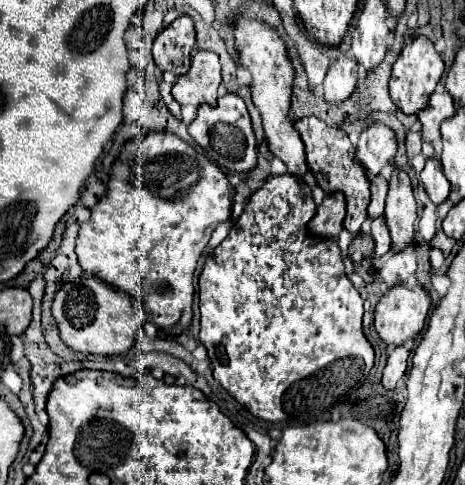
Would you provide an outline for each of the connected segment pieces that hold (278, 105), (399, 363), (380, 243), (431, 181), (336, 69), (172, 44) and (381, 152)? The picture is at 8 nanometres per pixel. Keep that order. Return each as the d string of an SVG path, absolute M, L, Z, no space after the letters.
M239 14L235 20L235 44L239 50L239 62L251 72L253 76L253 102L261 110L265 136L269 140L269 150L275 158L279 158L291 176L301 182L307 182L307 174L311 172L305 160L305 150L301 136L293 128L293 120L289 120L287 112L291 108L291 82L293 82L293 66L287 60L285 42L277 36L277 32L269 30L261 20L249 20L247 16Z
M393 348L387 366L383 370L383 380L381 384L385 386L387 392L393 392L397 388L397 382L405 376L407 372L407 358L409 358L409 348Z
M383 218L371 222L371 236L375 240L375 254L373 254L375 258L379 258L381 254L389 252L391 238L389 238L389 232L387 232L387 226L385 226L385 220Z
M437 158L427 160L419 178L433 204L443 204L449 198L449 184L447 184L447 178L443 176L443 168Z
M353 56L331 62L331 68L323 82L325 102L335 106L349 100L357 86L357 74L359 74L359 64L355 64Z
M191 16L177 18L167 26L153 44L153 58L161 72L173 72L177 76L189 70L189 52L195 44L195 28Z
M371 124L359 138L355 158L365 168L367 176L373 178L381 172L381 168L391 166L397 154L397 136L385 124Z

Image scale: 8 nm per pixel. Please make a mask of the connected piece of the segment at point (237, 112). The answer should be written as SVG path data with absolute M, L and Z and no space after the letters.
M225 94L217 106L199 106L197 118L187 126L191 138L201 146L203 154L225 172L249 172L257 164L257 142L251 128L251 116L245 102L237 94Z

